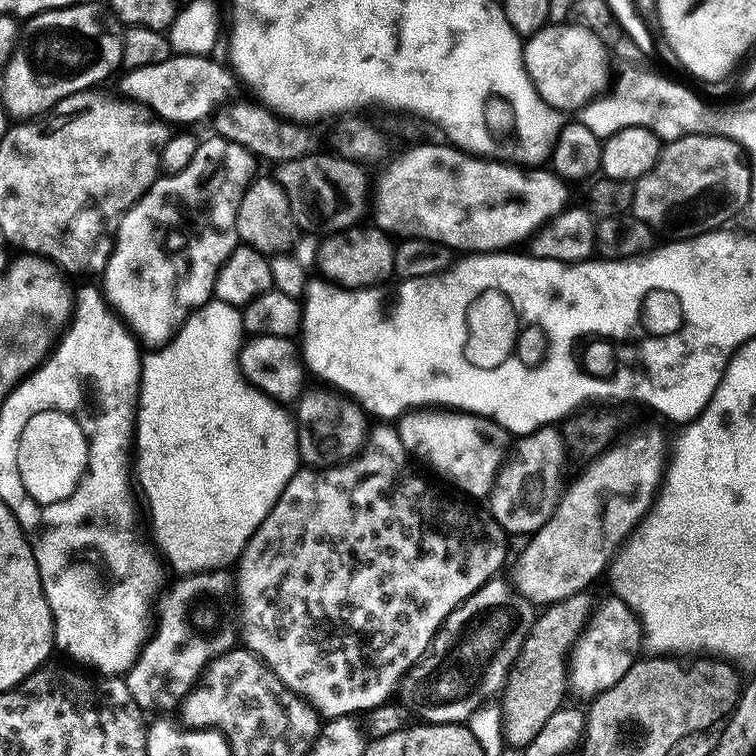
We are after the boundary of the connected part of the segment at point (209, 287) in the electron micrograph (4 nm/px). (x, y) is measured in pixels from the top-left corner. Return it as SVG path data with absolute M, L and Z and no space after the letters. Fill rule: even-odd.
M180 173L173 176L164 174L157 178L148 188L140 201L133 204L128 209L127 214L120 219L120 224L116 227L114 233L114 243L112 245L112 253L108 259L108 265L104 267L102 273L102 291L105 300L108 301L113 312L128 325L133 336L141 345L147 346L163 346L176 335L181 326L184 324L184 319L196 309L201 308L203 304L208 303L213 299L216 290L216 275L218 270L226 262L226 258L230 258L230 254L238 246L238 237L236 235L236 219L238 218L239 204L184 204L184 176Z

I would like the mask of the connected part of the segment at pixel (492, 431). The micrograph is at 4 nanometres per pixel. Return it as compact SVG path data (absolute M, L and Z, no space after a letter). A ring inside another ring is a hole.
M425 406L405 412L399 417L395 430L402 438L402 446L406 446L409 457L417 461L425 460L434 471L441 472L456 487L453 489L468 498L487 497L496 480L496 471L500 469L510 448L509 433L493 420L485 420L473 412L445 410L440 406Z

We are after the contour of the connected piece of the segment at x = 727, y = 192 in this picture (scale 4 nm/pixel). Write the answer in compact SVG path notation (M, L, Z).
M683 136L677 140L667 141L661 147L660 157L655 166L641 180L635 181L632 190L631 215L658 230L669 241L690 240L693 236L701 236L704 232L715 232L723 229L727 220L743 213L751 198L751 184L754 175L750 169L746 153L739 144L730 138L721 136Z

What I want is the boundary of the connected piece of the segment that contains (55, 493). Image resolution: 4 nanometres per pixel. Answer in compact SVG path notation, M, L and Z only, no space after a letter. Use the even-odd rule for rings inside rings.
M52 412L52 420L28 420L30 451L27 462L22 462L24 480L20 480L20 488L24 488L24 496L32 496L32 508L56 508L68 496L76 496L76 486L84 484L80 473L84 470L85 453L91 448L92 436L88 436L88 428L84 428L84 420L76 412ZM40 468L52 472L52 476L40 476ZM48 496L52 496L52 504L48 504Z

